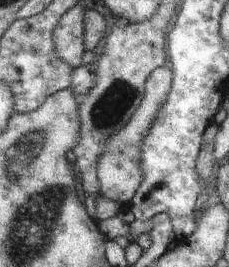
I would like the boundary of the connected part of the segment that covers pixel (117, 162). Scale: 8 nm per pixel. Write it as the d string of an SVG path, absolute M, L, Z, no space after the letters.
M165 65L155 68L146 79L146 90L139 107L130 117L130 121L108 138L105 151L99 156L96 165L98 192L120 204L119 209L129 209L135 192L139 189L141 182L144 182L140 166L142 143L158 118L160 107L168 98L171 86L172 73L170 68Z

